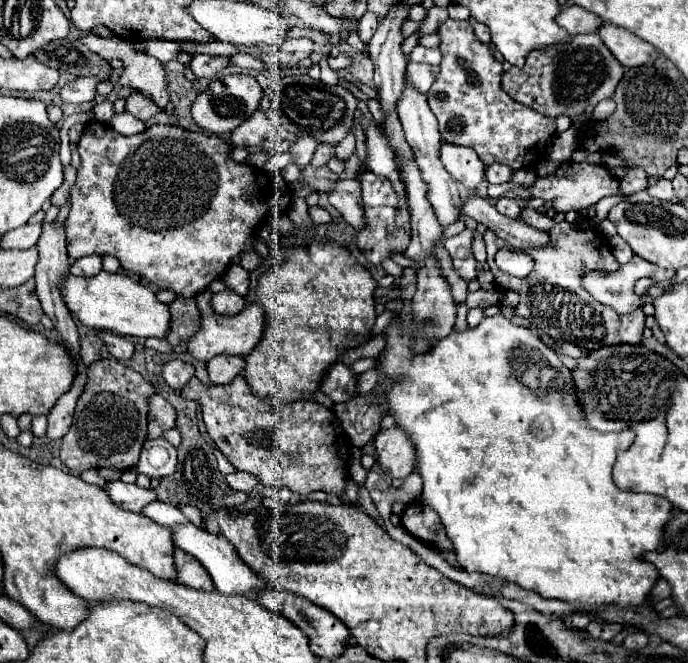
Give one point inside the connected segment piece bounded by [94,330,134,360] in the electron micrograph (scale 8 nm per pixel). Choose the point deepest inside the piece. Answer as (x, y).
(120, 347)

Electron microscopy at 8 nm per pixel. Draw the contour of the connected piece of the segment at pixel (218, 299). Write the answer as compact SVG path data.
M230 288L218 292L212 296L212 310L216 314L222 314L222 316L234 316L238 314L240 310L244 308L244 300L242 296L238 296L236 292L232 292Z

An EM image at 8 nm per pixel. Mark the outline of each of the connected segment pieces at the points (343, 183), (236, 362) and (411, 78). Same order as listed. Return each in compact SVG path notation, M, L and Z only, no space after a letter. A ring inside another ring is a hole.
M334 178L332 186L332 192L328 192L330 204L344 216L344 220L352 228L360 228L360 216L364 216L364 210L360 208L360 186L356 184L356 180Z
M218 354L212 360L206 362L208 376L214 384L228 384L244 366L242 356L228 356L228 354Z
M408 62L406 68L406 76L408 82L418 90L418 92L428 92L430 86L434 84L438 74L438 66L428 66L428 64L416 64L416 62Z

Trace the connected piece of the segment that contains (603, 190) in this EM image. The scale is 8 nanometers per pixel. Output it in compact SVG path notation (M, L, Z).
M564 162L558 166L556 172L548 176L536 176L534 184L522 186L530 196L542 198L548 206L552 206L556 212L568 212L568 210L584 210L592 204L596 204L604 196L618 194L618 180L608 174L608 170L600 164L588 164L588 162Z

